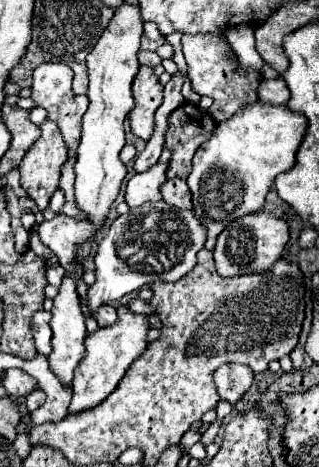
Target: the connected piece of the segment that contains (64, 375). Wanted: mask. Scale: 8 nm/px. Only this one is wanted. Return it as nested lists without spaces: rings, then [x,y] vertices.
[[[68,274],[64,276],[60,292],[54,298],[50,326],[52,326],[52,332],[54,332],[54,336],[52,336],[52,354],[48,356],[50,368],[64,384],[70,384],[72,378],[74,378],[74,368],[78,366],[78,362],[84,356],[84,338],[86,338],[88,332],[86,332],[84,318],[82,318],[82,312],[80,312],[80,298],[78,298],[78,292],[76,292],[76,280],[70,278]]]

